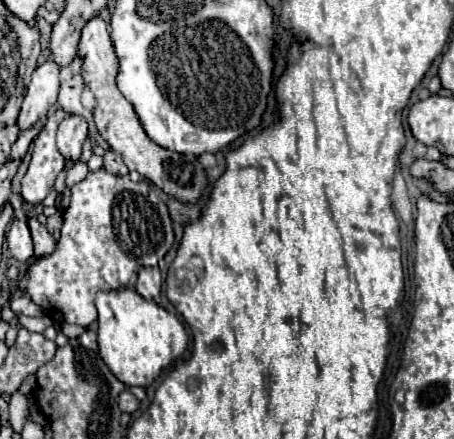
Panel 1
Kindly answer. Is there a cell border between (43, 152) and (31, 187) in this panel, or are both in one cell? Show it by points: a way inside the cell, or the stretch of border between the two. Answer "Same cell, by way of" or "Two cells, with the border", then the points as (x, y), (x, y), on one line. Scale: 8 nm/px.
Same cell, by way of (38, 156), (36, 177), (34, 186)

